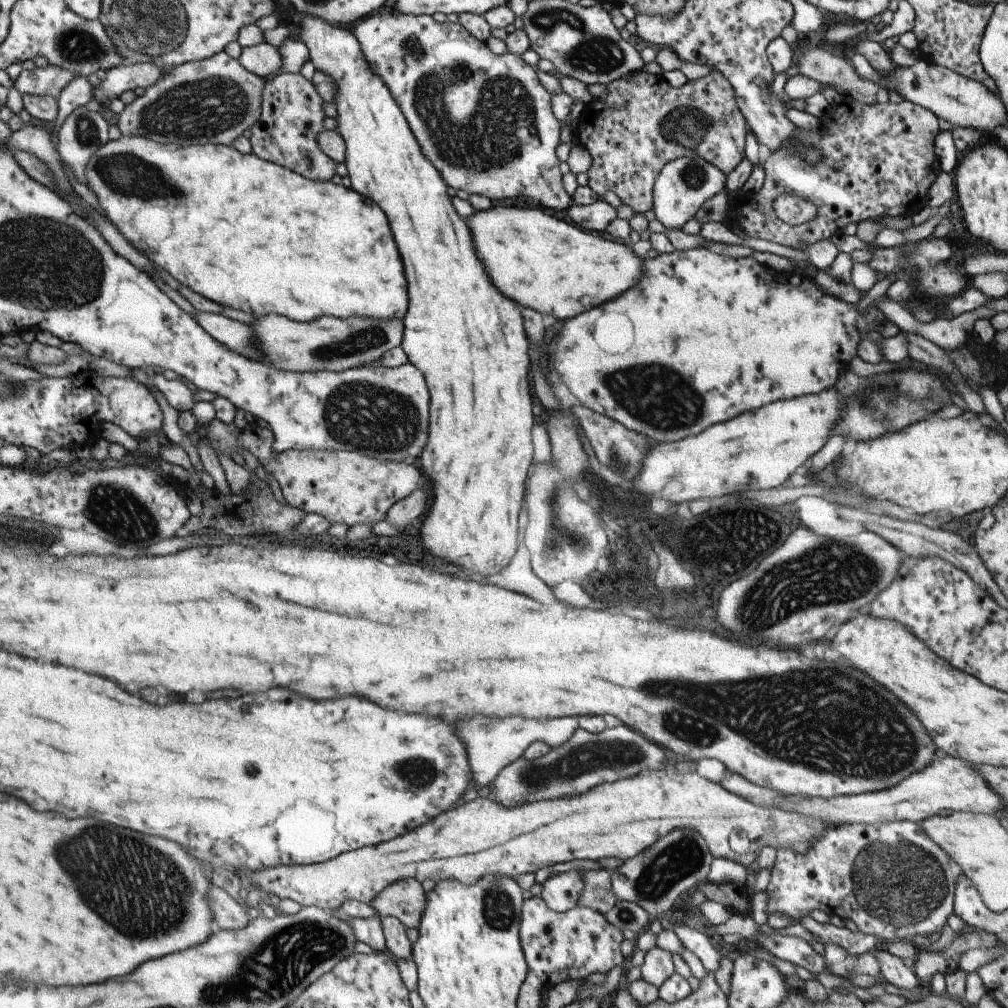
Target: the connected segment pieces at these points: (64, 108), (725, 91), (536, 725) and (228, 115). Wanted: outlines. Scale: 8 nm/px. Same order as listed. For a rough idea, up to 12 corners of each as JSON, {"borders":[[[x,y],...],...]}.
{"borders":[[[77,76],[57,96],[53,132],[64,119],[93,97],[86,76]],[[639,70],[576,118],[587,186],[635,213],[671,160],[727,176],[746,122],[717,70]],[[575,718],[453,722],[479,786],[539,739],[569,740]],[[223,50],[187,61],[118,114],[123,136],[230,146],[262,77]]]}

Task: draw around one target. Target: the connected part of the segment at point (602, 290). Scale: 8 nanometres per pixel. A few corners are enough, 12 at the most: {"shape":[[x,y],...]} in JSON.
{"shape":[[541,210],[467,218],[491,284],[557,320],[641,280],[632,246]]}

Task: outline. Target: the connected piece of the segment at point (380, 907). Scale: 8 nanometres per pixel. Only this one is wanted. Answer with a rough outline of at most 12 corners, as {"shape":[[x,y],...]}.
{"shape":[[399,879],[367,904],[378,917],[416,928],[425,895],[415,879]]}

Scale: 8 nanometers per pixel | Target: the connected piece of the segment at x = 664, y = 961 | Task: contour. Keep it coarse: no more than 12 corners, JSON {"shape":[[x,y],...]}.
{"shape":[[645,950],[640,972],[659,988],[674,973],[672,954]]}

